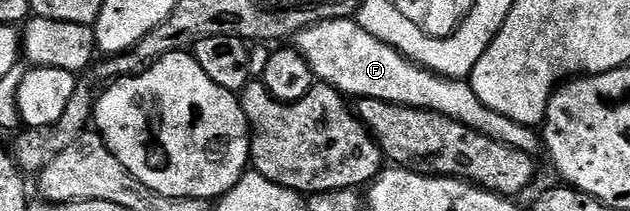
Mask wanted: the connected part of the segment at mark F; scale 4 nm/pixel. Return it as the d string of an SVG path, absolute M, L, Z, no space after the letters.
M353 18L326 20L305 28L294 37L293 47L309 62L320 83L335 88L344 97L355 100L385 101L387 104L405 105L407 108L425 109L443 117L453 118L463 126L477 130L481 135L501 145L521 150L532 156L541 150L538 131L530 125L513 122L505 115L485 107L468 81L450 80L438 76L389 47L369 34Z

